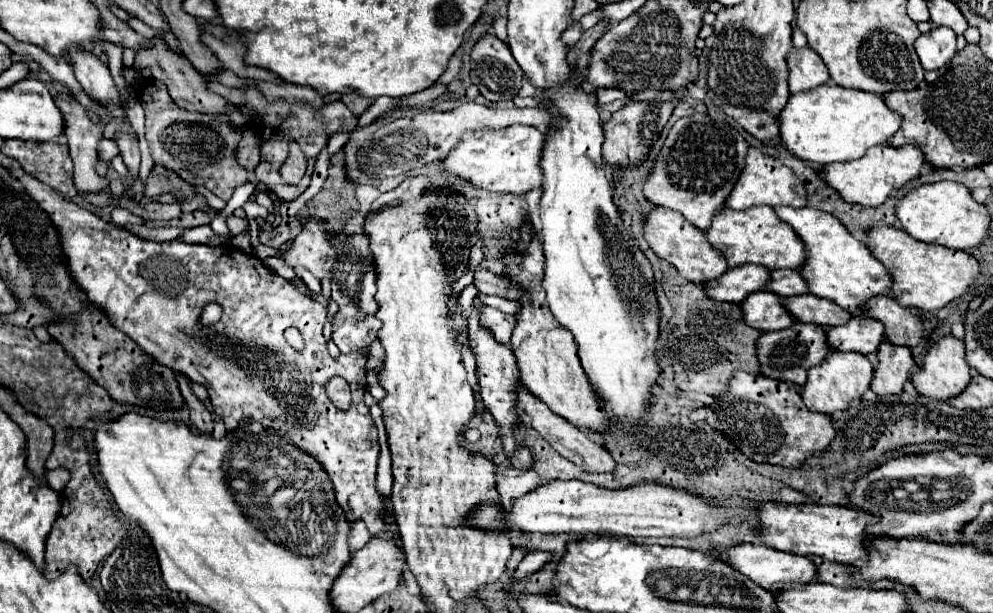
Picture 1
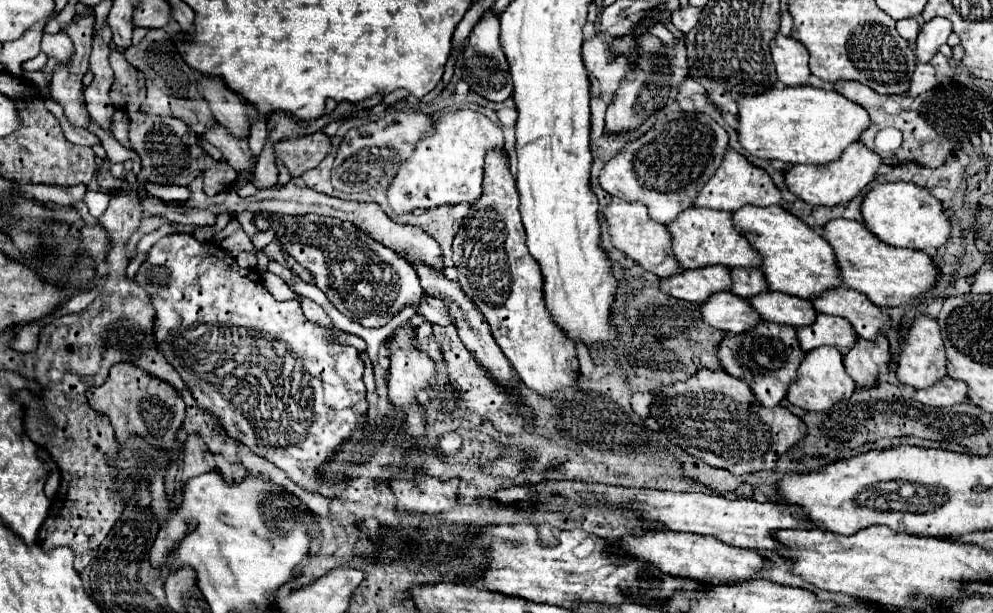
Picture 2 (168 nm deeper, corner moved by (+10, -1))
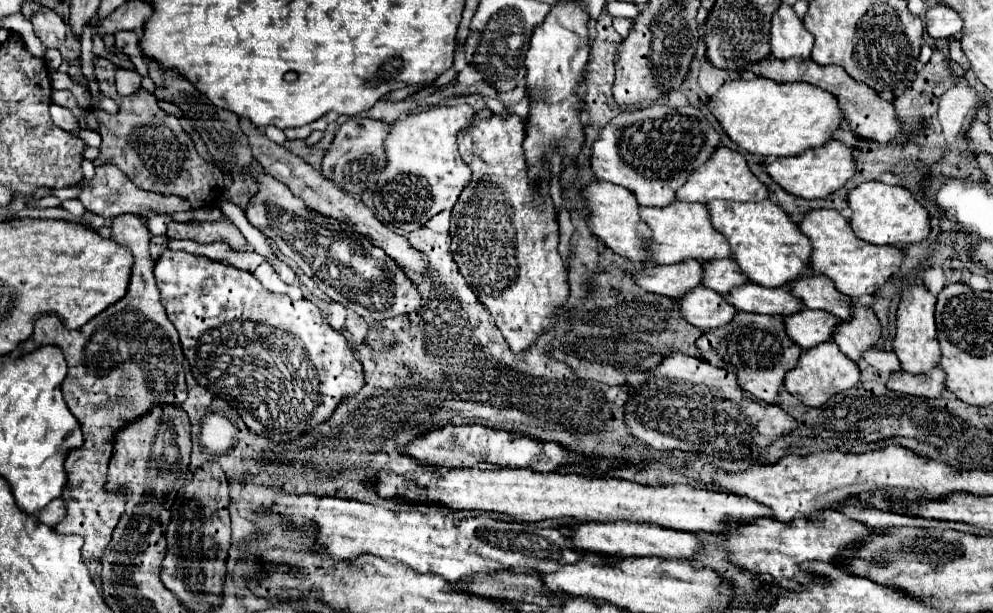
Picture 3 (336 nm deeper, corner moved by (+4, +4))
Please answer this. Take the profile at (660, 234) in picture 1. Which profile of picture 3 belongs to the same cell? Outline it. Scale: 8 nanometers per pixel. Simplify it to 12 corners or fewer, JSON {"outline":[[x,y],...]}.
{"outline":[[583,187],[587,225],[613,253],[643,263],[651,229],[631,191]]}

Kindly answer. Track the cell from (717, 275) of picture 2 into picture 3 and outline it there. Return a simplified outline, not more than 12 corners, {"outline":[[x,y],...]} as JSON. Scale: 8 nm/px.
{"outline":[[699,261],[645,265],[631,277],[643,291],[679,299],[701,283]]}

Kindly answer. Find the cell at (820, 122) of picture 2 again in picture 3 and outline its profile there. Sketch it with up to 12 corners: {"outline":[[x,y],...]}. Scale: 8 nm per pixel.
{"outline":[[733,79],[707,99],[733,143],[791,157],[831,141],[837,99]]}

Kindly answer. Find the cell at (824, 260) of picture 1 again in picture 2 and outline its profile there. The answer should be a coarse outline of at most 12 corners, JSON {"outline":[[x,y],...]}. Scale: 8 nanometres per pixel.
{"outline":[[745,206],[737,230],[771,290],[845,286],[833,246],[785,208]]}

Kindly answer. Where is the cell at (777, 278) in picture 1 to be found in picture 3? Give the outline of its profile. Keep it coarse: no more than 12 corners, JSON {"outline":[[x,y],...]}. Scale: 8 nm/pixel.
{"outline":[[731,259],[703,261],[703,283],[725,295],[747,277]]}

